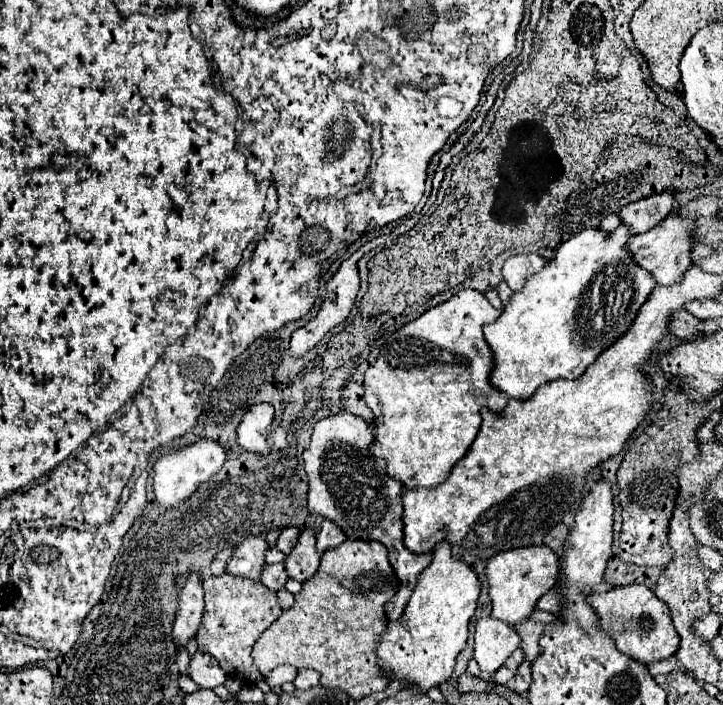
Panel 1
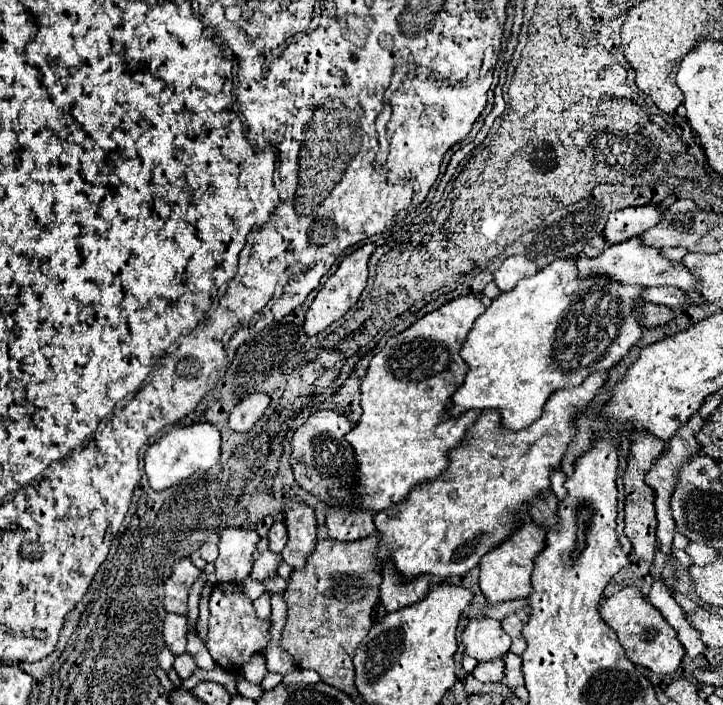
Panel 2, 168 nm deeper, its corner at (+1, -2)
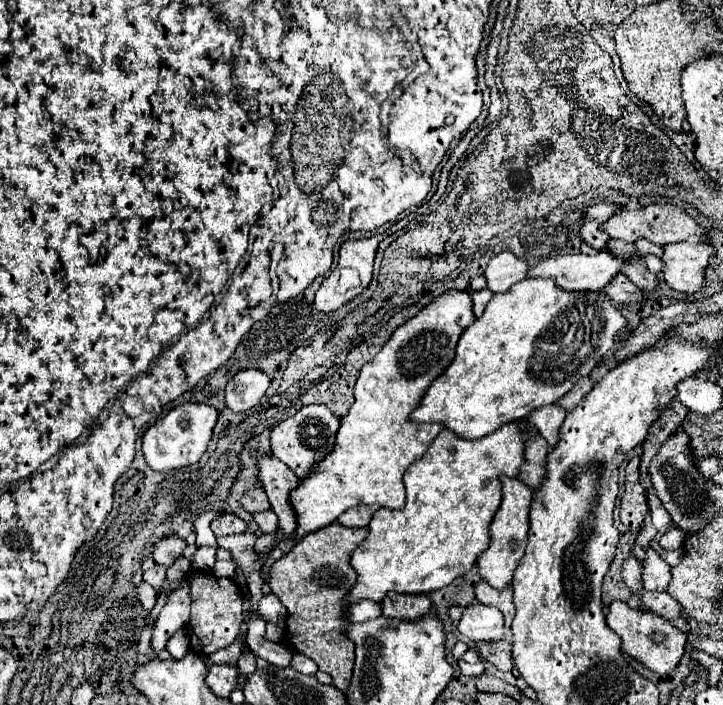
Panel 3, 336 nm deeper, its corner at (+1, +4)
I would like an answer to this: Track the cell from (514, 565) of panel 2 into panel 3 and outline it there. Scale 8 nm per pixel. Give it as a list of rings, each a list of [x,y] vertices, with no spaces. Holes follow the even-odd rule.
[[[500,476],[500,482],[502,482],[502,504],[490,526],[492,540],[490,540],[490,546],[484,550],[484,554],[480,554],[480,558],[476,560],[482,580],[486,580],[492,588],[498,588],[498,590],[512,582],[512,574],[520,564],[520,558],[524,556],[526,538],[528,538],[528,514],[530,514],[530,502],[532,502],[532,490],[518,478]]]

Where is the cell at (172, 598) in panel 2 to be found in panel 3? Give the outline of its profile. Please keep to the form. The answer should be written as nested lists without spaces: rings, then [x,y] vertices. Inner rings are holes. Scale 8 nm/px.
[[[166,536],[166,538],[158,540],[152,546],[152,558],[154,558],[154,562],[158,562],[158,564],[168,568],[168,566],[174,564],[174,560],[178,556],[182,556],[184,548],[186,548],[186,542],[182,538],[178,538],[178,536]]]

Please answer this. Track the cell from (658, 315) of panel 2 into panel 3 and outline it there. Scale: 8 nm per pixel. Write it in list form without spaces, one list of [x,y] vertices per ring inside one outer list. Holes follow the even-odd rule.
[[[616,274],[616,278],[612,278],[612,282],[602,292],[608,294],[608,298],[616,304],[630,304],[630,302],[644,300],[640,288],[634,286],[626,274]]]

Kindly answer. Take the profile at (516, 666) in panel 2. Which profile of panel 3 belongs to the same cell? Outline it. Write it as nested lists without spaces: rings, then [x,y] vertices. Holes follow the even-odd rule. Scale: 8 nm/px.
[[[496,640],[496,642],[480,642],[478,652],[484,660],[492,662],[498,670],[508,672],[512,670],[512,644],[508,640]]]

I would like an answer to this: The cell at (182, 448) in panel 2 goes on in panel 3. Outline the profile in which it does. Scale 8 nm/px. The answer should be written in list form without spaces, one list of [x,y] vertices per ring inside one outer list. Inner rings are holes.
[[[186,402],[174,406],[164,418],[154,422],[142,436],[142,452],[148,466],[158,472],[168,472],[174,468],[196,464],[206,452],[216,420],[218,420],[218,410],[208,404]]]

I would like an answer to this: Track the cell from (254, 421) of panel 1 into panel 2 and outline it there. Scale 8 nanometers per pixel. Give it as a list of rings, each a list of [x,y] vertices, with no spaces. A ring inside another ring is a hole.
[[[254,392],[244,396],[242,402],[230,412],[230,428],[234,432],[250,432],[262,418],[268,404],[270,404],[270,398],[266,394]]]

